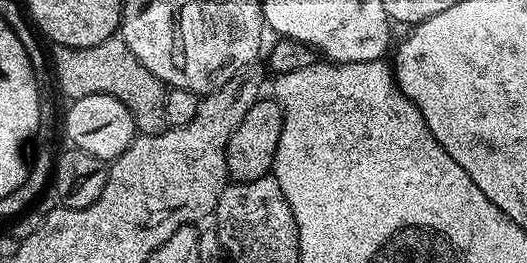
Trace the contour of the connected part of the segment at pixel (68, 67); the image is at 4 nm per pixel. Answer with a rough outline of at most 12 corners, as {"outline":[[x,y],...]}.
{"outline":[[121,37],[55,46],[59,92],[116,97],[143,135],[167,130],[166,84]]}

